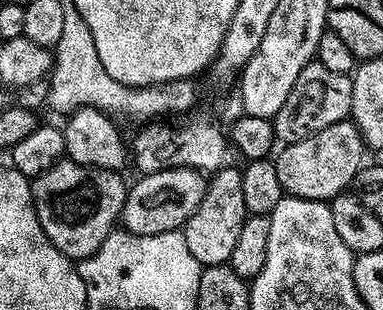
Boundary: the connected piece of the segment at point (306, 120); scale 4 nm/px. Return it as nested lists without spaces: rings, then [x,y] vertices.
[[[318,62],[307,64],[298,74],[298,82],[294,82],[294,90],[282,102],[282,110],[274,117],[275,139],[281,145],[293,144],[302,138],[318,134],[318,130],[326,130],[326,126],[334,126],[334,122],[349,119],[352,111],[352,76],[334,74],[334,70],[326,70]]]

